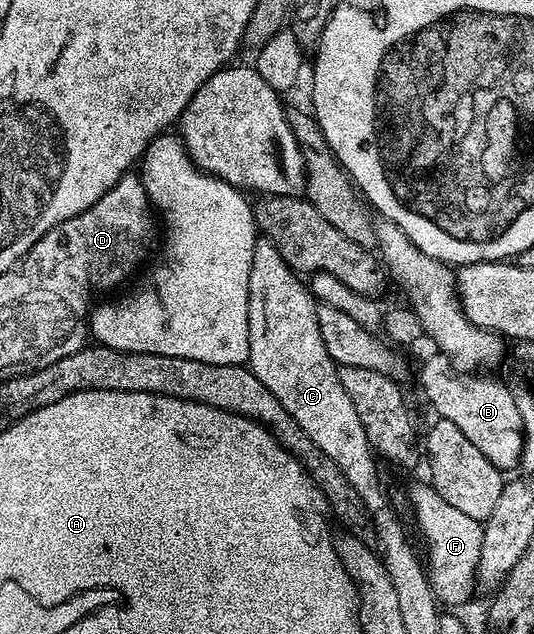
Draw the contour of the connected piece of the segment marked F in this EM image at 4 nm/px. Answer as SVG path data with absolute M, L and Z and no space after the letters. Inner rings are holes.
M432 484L413 485L409 489L409 501L413 504L413 509L417 512L417 525L421 528L421 537L425 540L425 549L429 552L429 561L427 557L427 572L429 581L433 585L433 594L437 597L438 602L445 607L457 607L461 605L475 590L477 579L477 564L483 547L483 535L485 530L482 522L471 519L471 515L463 515L456 507L451 507L443 495L434 489Z

